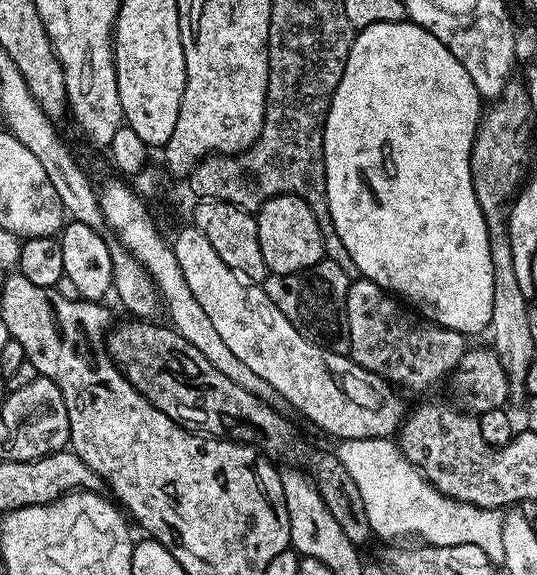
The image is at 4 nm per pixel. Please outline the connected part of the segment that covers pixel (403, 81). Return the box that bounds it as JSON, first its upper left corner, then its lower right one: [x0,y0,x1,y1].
[324,19,494,335]

